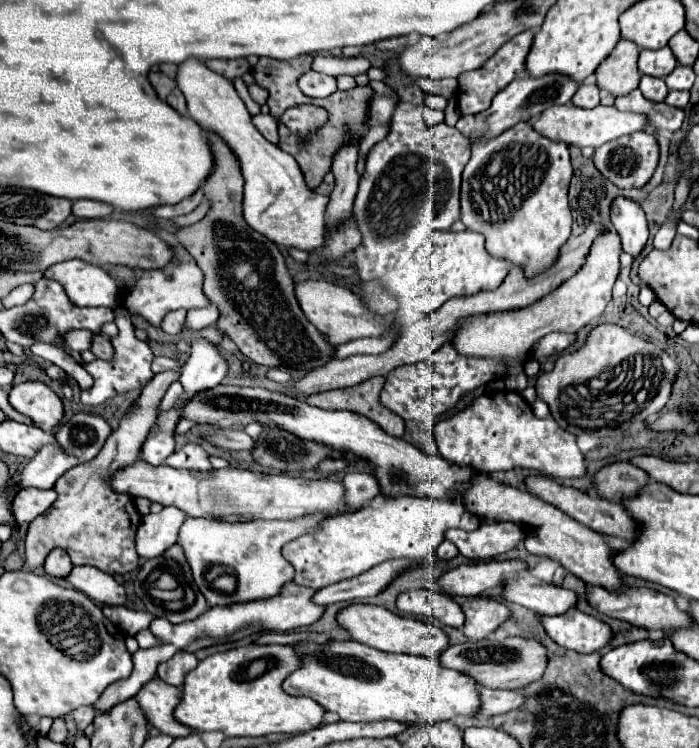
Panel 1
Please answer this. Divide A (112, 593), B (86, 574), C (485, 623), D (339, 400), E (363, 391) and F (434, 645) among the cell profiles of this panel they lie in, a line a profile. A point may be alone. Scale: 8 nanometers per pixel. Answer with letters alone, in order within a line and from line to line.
A B
C
D E
F

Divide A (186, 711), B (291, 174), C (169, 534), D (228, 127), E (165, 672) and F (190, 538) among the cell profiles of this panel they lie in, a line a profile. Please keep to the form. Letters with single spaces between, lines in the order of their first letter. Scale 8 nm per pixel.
A
B D
C
E
F

